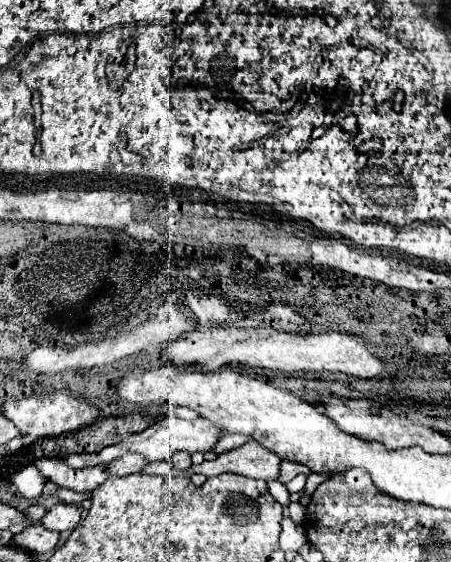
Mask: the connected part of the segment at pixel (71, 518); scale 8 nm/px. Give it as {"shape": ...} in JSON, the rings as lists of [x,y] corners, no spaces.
{"shape":[[[56,503],[46,511],[40,523],[50,531],[68,531],[74,529],[80,523],[80,519],[82,519],[80,507],[68,503]]]}

